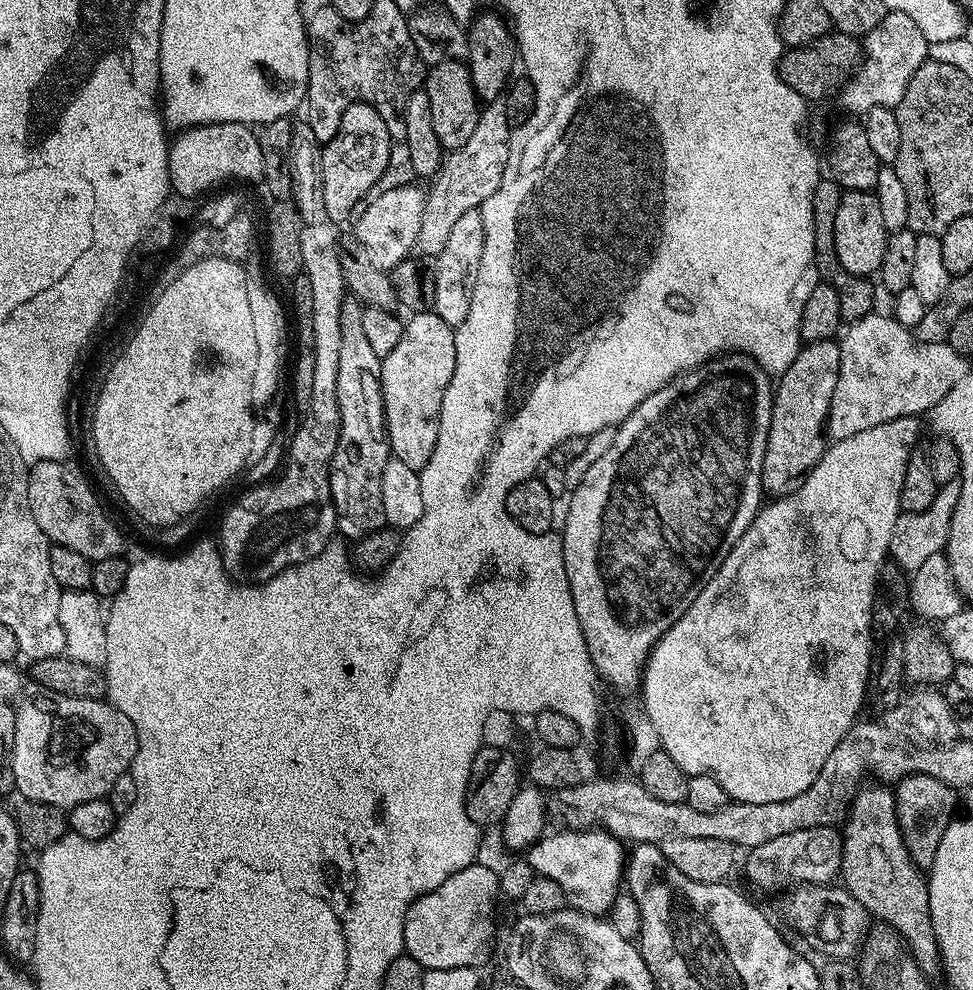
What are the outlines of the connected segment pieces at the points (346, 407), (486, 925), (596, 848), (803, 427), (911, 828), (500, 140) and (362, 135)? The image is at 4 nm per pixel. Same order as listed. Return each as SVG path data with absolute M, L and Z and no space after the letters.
M355 298L345 299L342 322L342 351L338 354L338 410L340 437L334 450L328 481L336 507L339 535L363 541L371 532L385 527L382 510L382 470L390 458L388 434L384 427L384 395L380 385L381 357L374 354L362 330L365 305Z
M477 862L464 867L458 874L442 882L441 886L420 896L411 904L404 919L405 953L426 970L482 967L494 944L499 889L497 869Z
M590 828L587 830L563 830L564 832L560 832L557 836L550 836L550 834L544 834L541 836L539 840L536 841L532 847L536 849L535 854L529 855L527 857L527 861L529 866L535 870L537 876L545 876L546 878L550 878L554 882L558 882L558 886L562 886L562 894L564 895L565 901L571 907L575 908L578 912L584 912L587 916L596 916L603 917L605 913L609 911L612 907L612 904L615 902L616 898L622 892L622 881L624 878L624 869L626 867L626 848L621 841L617 840L615 836L611 836L606 831L603 831L599 828Z
M831 339L805 343L798 358L790 362L785 372L779 373L774 384L770 430L760 475L760 487L767 495L769 492L769 497L792 496L824 457L830 402L834 398L834 386L838 386L839 369L840 345Z
M910 774L903 776L895 785L894 795L898 826L902 830L910 858L921 870L927 870L934 862L934 854L938 850L938 842L942 842L942 834L946 834L946 826L950 826L957 815L957 789L946 782L938 782L938 778L930 778L930 774Z
M503 99L493 100L480 113L478 126L470 134L466 146L451 153L440 166L431 181L432 189L427 189L422 212L422 227L418 229L415 251L425 258L435 258L446 246L454 225L462 219L462 214L474 212L498 190L502 174L506 170L506 158L510 154L510 138L513 129L507 120L506 104Z
M362 103L352 104L347 110L339 113L338 131L322 148L322 194L330 218L337 226L343 225L343 220L351 221L354 213L365 203L369 193L375 189L378 178L382 178L382 174L390 162L393 143L386 122L382 122L382 114L378 114L378 110L374 110L374 106Z

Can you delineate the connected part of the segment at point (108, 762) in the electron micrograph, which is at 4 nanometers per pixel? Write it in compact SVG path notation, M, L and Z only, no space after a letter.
M40 694L33 700L21 699L16 708L14 742L10 746L10 767L15 791L33 804L49 804L55 808L70 810L82 802L102 800L118 782L123 772L129 771L138 750L138 738L134 722L126 718L107 699L91 700L55 694Z

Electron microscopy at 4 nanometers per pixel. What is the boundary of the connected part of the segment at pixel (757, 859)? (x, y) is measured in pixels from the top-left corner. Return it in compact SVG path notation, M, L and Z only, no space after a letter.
M833 826L794 830L794 834L770 838L770 842L751 849L742 860L744 876L760 892L776 892L779 888L791 890L802 884L831 885L835 881L832 879L840 876L843 845L841 833Z

